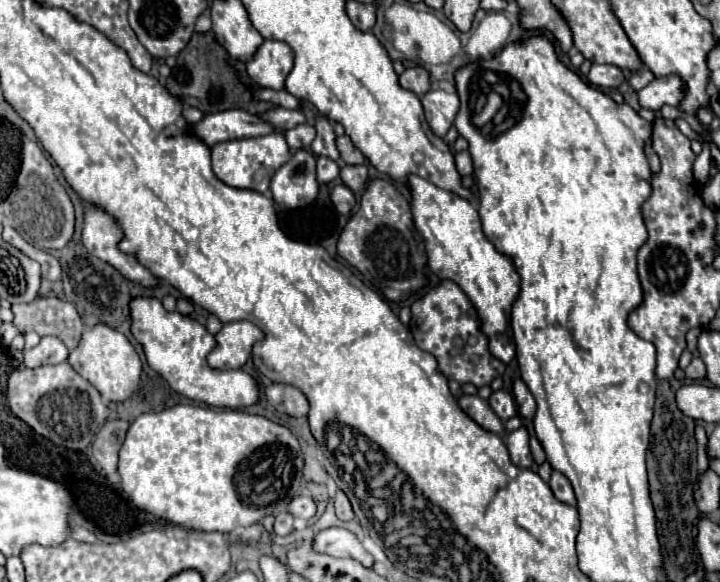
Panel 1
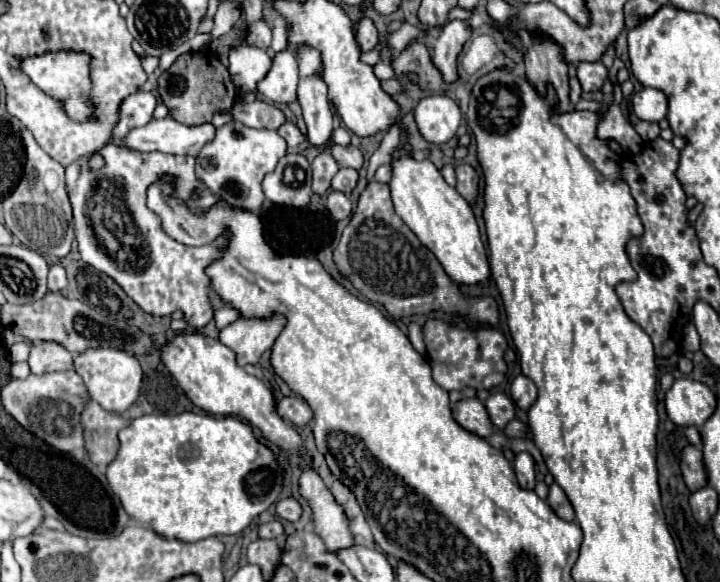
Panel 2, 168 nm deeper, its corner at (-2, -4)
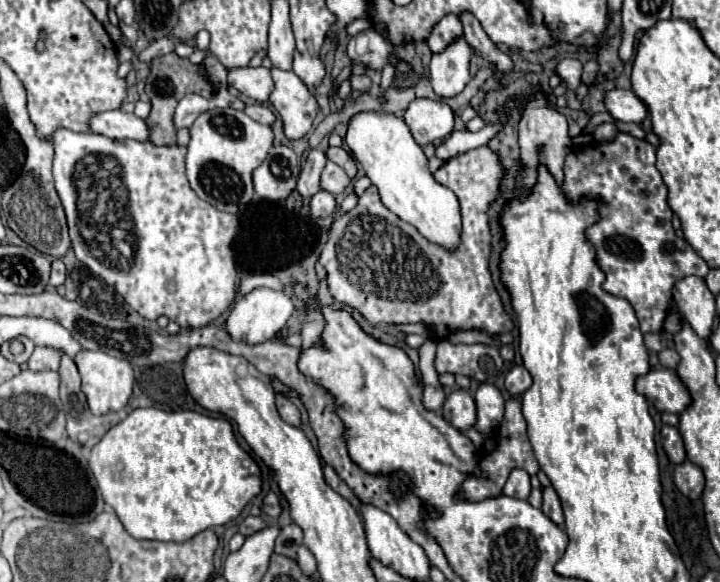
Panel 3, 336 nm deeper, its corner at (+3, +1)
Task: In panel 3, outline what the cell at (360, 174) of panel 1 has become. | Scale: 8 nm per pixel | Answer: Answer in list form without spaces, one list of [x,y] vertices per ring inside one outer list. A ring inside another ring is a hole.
[[[327,161],[325,169],[321,173],[321,189],[331,195],[339,195],[349,185],[351,185],[351,179],[347,177],[347,173],[339,165],[335,165],[333,161]]]

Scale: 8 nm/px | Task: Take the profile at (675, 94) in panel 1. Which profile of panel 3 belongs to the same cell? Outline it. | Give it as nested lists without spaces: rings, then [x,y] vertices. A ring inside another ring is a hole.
[[[611,89],[605,95],[605,109],[613,119],[625,123],[641,123],[647,117],[647,107],[631,89]]]

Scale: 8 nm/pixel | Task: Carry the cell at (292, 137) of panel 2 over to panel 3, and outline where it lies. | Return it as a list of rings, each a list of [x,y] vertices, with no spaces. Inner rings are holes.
[[[247,103],[243,111],[245,111],[251,119],[255,119],[255,121],[259,121],[259,123],[265,123],[265,125],[271,125],[273,119],[275,119],[275,115],[273,115],[267,107],[263,107],[263,105],[259,105],[259,103]]]

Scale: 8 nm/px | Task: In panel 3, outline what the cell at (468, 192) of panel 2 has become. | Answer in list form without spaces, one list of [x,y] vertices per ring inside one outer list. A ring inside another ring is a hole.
[[[479,147],[461,155],[451,157],[443,163],[441,169],[435,171],[435,181],[443,187],[449,187],[461,207],[461,245],[455,249],[445,249],[427,241],[413,225],[401,221],[395,213],[391,213],[379,199],[377,187],[369,187],[361,197],[353,211],[337,217],[333,223],[333,231],[329,233],[329,241],[321,253],[321,263],[327,271],[327,287],[335,301],[341,305],[359,311],[369,323],[425,323],[431,333],[435,333],[433,341],[443,341],[455,331],[479,329],[489,335],[501,335],[513,329],[513,321],[507,315],[503,301],[493,285],[489,271],[491,257],[491,229],[487,211],[491,203],[499,197],[503,167],[499,163],[499,155],[489,147]]]

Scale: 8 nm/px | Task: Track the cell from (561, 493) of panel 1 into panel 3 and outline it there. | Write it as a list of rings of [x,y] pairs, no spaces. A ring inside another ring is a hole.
[[[545,487],[545,489],[543,489],[543,507],[541,507],[541,511],[543,511],[555,525],[559,525],[561,529],[565,527],[563,509],[561,509],[559,497],[557,497],[557,493],[555,493],[553,487]]]

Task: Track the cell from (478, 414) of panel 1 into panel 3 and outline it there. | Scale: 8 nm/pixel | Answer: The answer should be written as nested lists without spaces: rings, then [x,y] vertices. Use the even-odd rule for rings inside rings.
[[[453,389],[443,403],[443,419],[457,427],[459,431],[465,431],[475,425],[477,409],[473,397],[465,389]]]

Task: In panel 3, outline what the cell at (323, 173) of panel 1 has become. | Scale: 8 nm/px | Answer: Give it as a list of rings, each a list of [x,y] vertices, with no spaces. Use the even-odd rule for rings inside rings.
[[[311,149],[307,155],[307,161],[301,169],[301,177],[297,181],[297,191],[303,199],[311,199],[319,191],[319,175],[323,165],[327,163],[327,157],[319,149]]]

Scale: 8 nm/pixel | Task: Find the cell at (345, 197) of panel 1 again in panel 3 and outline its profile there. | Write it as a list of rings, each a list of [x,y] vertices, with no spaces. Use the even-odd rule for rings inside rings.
[[[319,191],[311,197],[311,203],[309,203],[309,215],[311,219],[319,219],[319,217],[329,217],[335,213],[335,197],[327,191]]]

